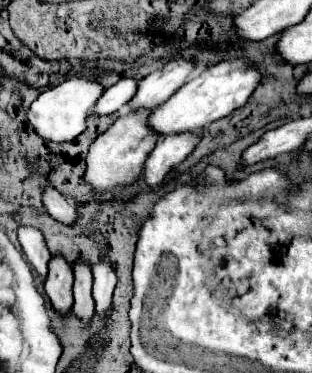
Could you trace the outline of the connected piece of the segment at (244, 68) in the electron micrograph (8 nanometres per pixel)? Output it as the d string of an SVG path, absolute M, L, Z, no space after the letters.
M240 59L218 63L192 77L166 103L156 107L148 117L148 127L164 137L176 133L200 131L206 125L230 115L236 107L242 107L248 101L248 95L256 89L258 81L260 81L260 73L250 63L244 63Z

